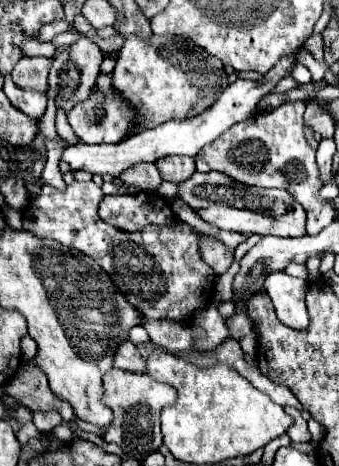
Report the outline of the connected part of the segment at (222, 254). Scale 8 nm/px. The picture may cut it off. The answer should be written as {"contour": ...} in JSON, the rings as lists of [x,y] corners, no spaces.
{"contour":[[[213,238],[201,240],[201,256],[215,270],[217,276],[221,276],[233,262],[233,250]]]}

